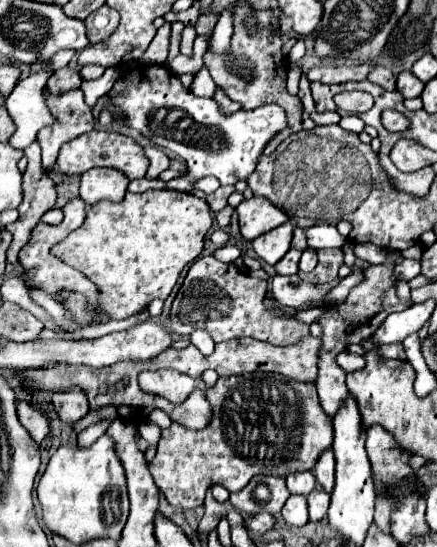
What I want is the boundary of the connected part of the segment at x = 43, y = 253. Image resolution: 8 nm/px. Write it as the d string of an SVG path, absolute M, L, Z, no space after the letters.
M74 198L64 206L64 220L58 226L48 226L48 224L40 224L34 228L34 234L30 238L30 242L20 250L20 264L24 268L22 278L26 278L34 288L38 290L46 290L46 294L50 294L52 298L56 298L60 302L60 292L76 292L76 294L84 294L88 306L96 312L96 318L100 324L106 322L106 314L102 314L100 304L98 304L98 296L100 292L96 290L96 286L84 278L78 270L70 268L68 264L64 264L58 256L52 254L52 246L56 246L58 242L62 242L72 230L76 230L78 226L82 226L86 220L86 204L82 204L82 198Z

